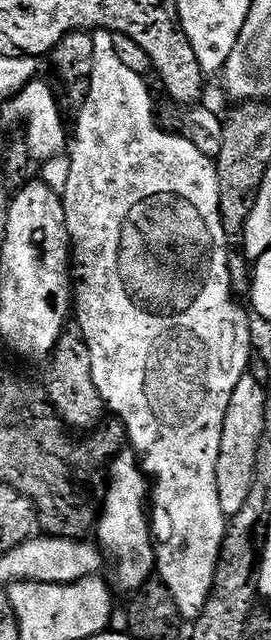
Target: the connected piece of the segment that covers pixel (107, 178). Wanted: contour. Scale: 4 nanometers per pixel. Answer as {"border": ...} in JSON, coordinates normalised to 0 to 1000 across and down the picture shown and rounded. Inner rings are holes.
{"border":[[[354,48],[347,56],[336,136],[321,141],[321,153],[288,169],[292,188],[277,198],[269,192],[269,222],[255,230],[255,289],[240,289],[240,302],[225,306],[247,369],[262,372],[269,498],[299,508],[328,539],[328,558],[343,558],[343,602],[358,602],[358,614],[373,614],[391,641],[406,647],[413,642],[458,661],[450,666],[465,684],[502,713],[520,714],[531,742],[565,750],[550,767],[550,809],[557,836],[572,844],[579,902],[616,916],[624,927],[638,927],[664,963],[679,969],[716,970],[749,959],[779,931],[815,852],[845,816],[845,806],[815,795],[815,781],[801,777],[801,714],[815,708],[815,670],[830,664],[830,645],[845,639],[845,625],[860,622],[860,608],[875,608],[875,595],[889,595],[889,589],[915,584],[930,572],[926,505],[911,500],[915,488],[897,488],[852,463],[860,427],[838,413],[845,375],[815,352],[808,272],[786,248],[742,239],[668,209],[620,208],[590,200],[572,189],[565,147],[542,138],[546,125],[491,114],[491,108],[461,108],[458,98],[432,91],[432,77],[417,77],[413,50]]]}

